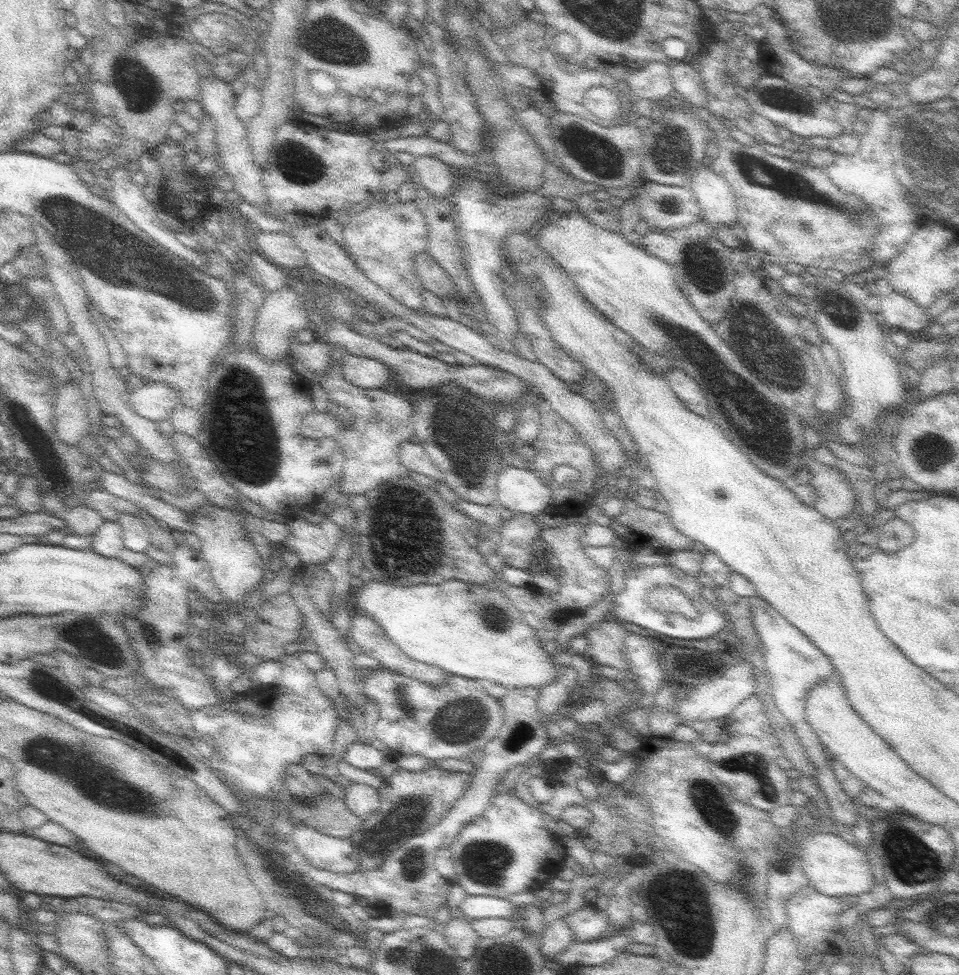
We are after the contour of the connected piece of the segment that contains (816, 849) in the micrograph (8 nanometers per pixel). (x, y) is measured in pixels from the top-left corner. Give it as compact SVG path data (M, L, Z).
M819 830L813 836L807 836L803 844L799 844L799 856L801 856L801 868L809 878L809 886L819 890L821 894L843 898L843 896L859 896L869 892L875 886L873 872L869 866L869 860L861 848L855 844L847 844L843 838L831 832Z

